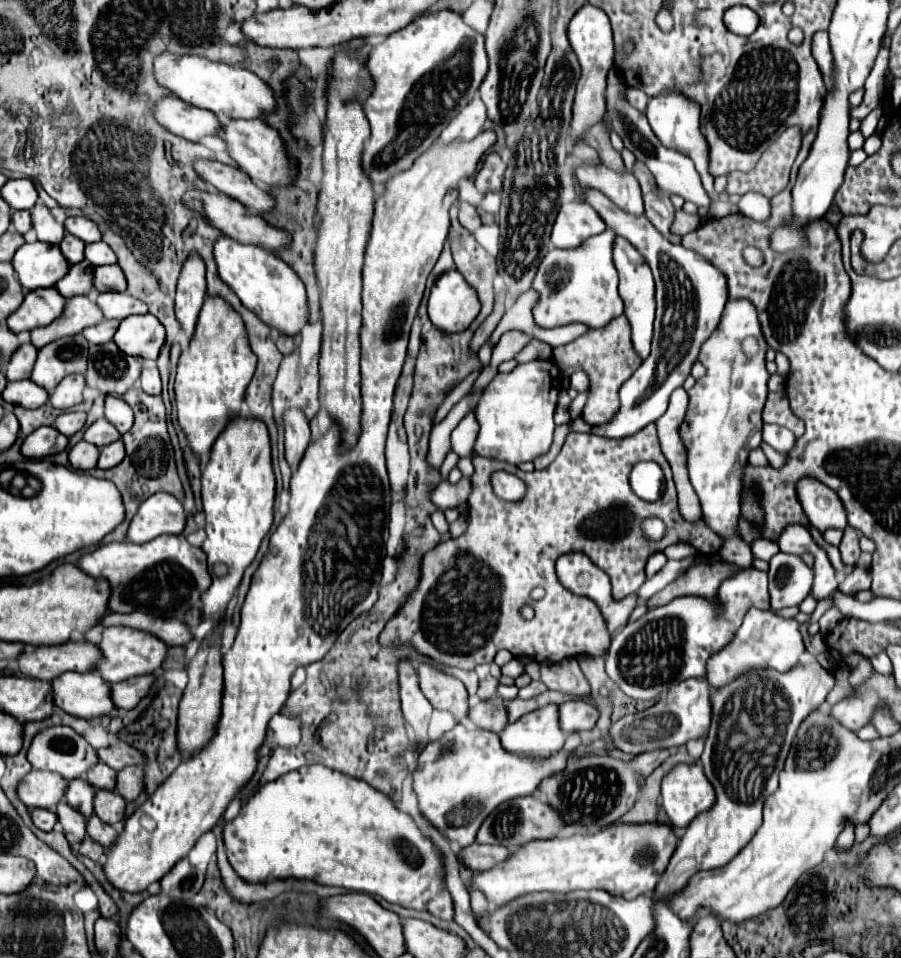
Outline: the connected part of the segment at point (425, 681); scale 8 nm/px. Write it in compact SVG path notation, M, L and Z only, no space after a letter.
M421 665L419 685L423 695L435 709L453 713L457 721L463 721L467 717L467 711L469 711L467 689L459 679L445 675L433 665Z

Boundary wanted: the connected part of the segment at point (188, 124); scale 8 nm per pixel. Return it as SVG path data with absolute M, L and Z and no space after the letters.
M173 95L157 101L153 113L163 127L189 141L199 141L207 135L221 135L221 121L215 113L199 109Z

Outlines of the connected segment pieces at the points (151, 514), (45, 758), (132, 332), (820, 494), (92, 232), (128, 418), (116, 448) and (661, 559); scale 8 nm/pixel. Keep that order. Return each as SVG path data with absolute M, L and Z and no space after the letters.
M155 493L141 503L129 525L127 539L131 543L147 543L163 533L179 535L185 529L185 511L179 499L169 493Z
M47 727L41 733L35 735L27 759L31 761L33 769L43 769L43 771L53 771L59 773L65 779L77 779L77 777L85 777L85 773L99 763L97 751L85 741L83 735L79 735L75 729L71 727Z
M151 313L131 315L121 321L115 343L123 353L155 361L165 343L165 327Z
M801 479L797 493L803 511L807 513L811 525L817 527L817 531L823 533L827 529L847 527L847 513L835 491L815 479Z
M67 217L65 219L65 229L71 235L81 237L85 243L101 241L101 231L99 231L97 223L91 221L91 219L87 219L87 217Z
M109 395L105 401L105 417L119 429L119 433L127 433L133 425L133 411L131 407L121 399Z
M119 439L119 441L115 441L115 443L111 443L111 445L105 445L105 447L101 449L101 457L99 457L97 467L99 467L99 469L111 469L111 467L119 465L121 459L125 459L125 445L123 445L123 441Z
M653 553L653 555L648 558L645 566L647 579L653 577L653 575L655 575L659 569L663 568L665 563L667 563L667 557L665 557L663 553Z

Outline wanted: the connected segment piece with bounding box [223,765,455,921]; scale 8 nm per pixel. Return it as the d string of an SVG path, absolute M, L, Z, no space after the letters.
M305 765L277 781L265 783L223 829L227 857L233 869L249 883L265 883L269 879L303 877L321 885L343 887L349 891L379 895L389 903L415 911L427 911L433 917L451 921L455 907L445 887L443 857L427 839L409 813L399 811L393 801L361 779L333 771L325 765Z

